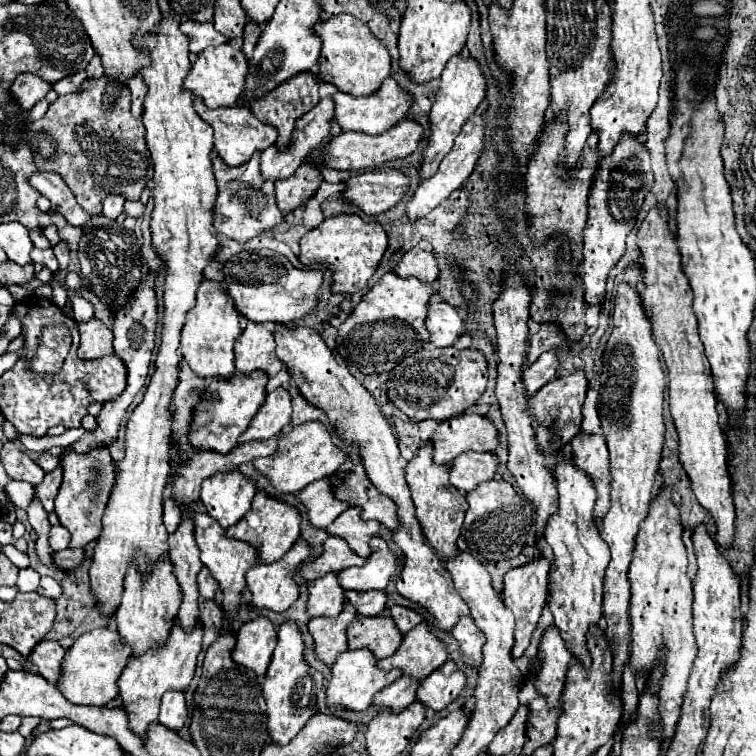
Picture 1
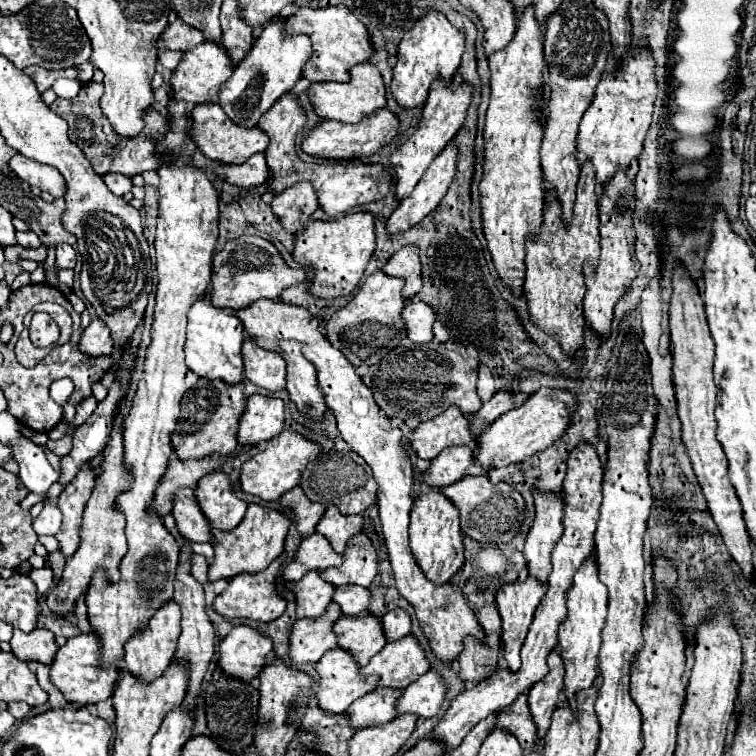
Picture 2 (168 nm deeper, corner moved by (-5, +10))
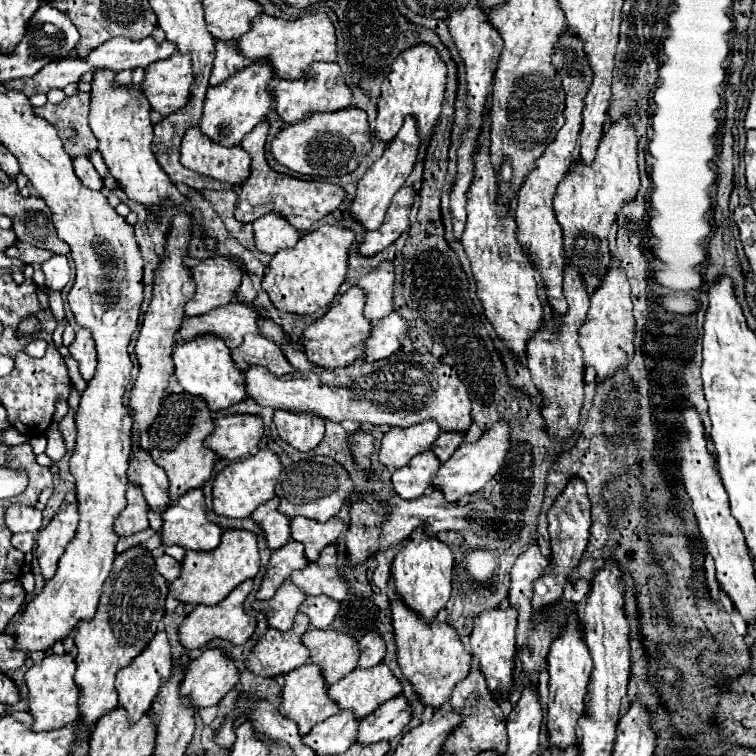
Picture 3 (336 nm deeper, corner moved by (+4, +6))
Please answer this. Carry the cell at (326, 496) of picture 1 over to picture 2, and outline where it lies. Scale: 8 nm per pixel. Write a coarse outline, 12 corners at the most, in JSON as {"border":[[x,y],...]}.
{"border":[[299,486],[279,498],[295,514],[301,538],[315,532],[323,506],[311,504]]}

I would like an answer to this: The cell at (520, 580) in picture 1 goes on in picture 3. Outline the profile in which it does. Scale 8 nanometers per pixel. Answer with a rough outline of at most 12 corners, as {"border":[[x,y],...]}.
{"border":[[512,604],[474,618],[470,652],[490,692],[508,696],[518,610]]}

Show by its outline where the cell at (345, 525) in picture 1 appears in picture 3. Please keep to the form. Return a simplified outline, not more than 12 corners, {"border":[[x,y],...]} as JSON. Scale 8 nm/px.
{"border":[[292,518],[292,540],[304,544],[310,562],[338,540],[344,524]]}

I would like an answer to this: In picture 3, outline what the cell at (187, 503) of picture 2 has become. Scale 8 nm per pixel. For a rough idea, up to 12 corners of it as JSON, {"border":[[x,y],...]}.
{"border":[[134,448],[128,480],[160,516],[170,506],[168,476]]}

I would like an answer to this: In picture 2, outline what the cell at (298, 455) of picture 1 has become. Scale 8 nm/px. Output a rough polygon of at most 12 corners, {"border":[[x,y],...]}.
{"border":[[283,430],[249,458],[241,490],[265,502],[299,484],[321,448]]}

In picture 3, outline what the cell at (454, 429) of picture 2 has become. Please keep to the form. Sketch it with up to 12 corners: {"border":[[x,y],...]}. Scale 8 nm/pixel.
{"border":[[434,420],[390,428],[378,450],[388,468],[402,468],[430,450],[442,430]]}

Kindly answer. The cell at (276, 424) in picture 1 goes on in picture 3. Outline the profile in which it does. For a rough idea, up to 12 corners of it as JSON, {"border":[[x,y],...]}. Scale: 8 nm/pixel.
{"border":[[216,416],[206,446],[236,460],[256,452],[264,420]]}

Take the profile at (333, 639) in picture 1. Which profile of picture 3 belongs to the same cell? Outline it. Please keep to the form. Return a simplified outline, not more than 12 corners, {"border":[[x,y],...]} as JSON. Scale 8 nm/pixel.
{"border":[[302,612],[286,632],[268,628],[248,668],[280,676],[310,660]]}

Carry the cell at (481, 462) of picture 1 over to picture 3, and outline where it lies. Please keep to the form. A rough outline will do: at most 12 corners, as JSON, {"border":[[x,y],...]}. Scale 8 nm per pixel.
{"border":[[430,450],[392,474],[396,494],[414,500],[434,490],[440,464]]}

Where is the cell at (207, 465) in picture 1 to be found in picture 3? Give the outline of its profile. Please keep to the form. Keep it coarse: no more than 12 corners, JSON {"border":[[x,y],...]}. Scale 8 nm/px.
{"border":[[138,484],[128,486],[126,508],[114,522],[118,536],[150,526],[148,504]]}

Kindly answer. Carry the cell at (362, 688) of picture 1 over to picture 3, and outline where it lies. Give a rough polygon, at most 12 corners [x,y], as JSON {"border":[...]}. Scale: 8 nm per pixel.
{"border":[[310,662],[286,674],[280,714],[302,736],[338,712]]}

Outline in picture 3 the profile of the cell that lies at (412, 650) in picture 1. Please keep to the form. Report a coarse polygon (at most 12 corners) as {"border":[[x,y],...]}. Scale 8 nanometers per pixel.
{"border":[[384,662],[356,668],[328,688],[340,710],[368,716],[400,692]]}

